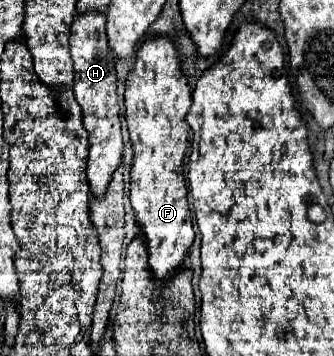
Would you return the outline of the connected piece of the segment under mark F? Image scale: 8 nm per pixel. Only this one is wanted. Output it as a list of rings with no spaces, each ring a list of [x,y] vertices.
[[[166,36],[146,40],[138,52],[132,70],[126,76],[126,124],[134,148],[130,172],[130,200],[136,220],[146,236],[150,268],[156,278],[168,278],[188,256],[194,242],[192,214],[184,180],[184,156],[188,152],[192,130],[186,122],[192,104],[192,90],[180,68],[180,56]]]

